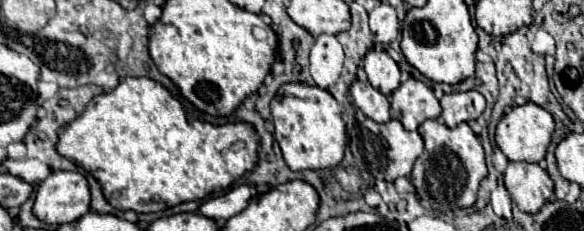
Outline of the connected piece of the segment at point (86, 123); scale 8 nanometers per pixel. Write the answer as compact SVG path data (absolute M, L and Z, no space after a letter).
M124 76L110 92L94 96L86 110L74 118L62 132L58 132L58 154L74 160L80 168L90 172L102 186L104 198L118 210L134 212L162 212L176 204L202 201L210 194L228 190L244 172L254 170L258 162L258 136L250 124L212 126L190 118L182 104L158 82L150 78Z

